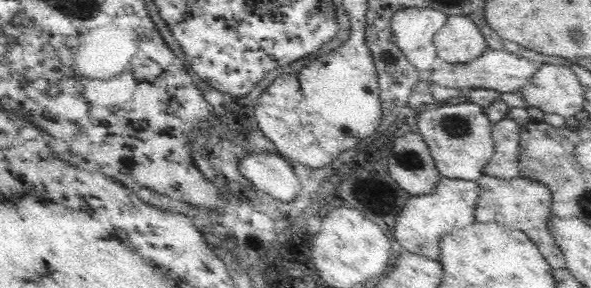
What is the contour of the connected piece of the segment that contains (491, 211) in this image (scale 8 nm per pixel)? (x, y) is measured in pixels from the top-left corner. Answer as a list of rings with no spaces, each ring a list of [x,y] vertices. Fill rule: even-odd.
[[[483,174],[478,178],[477,189],[479,197],[475,205],[475,219],[481,223],[492,221],[504,224],[506,227],[519,228],[541,251],[552,269],[565,268],[565,256],[559,250],[557,242],[548,231],[546,221],[552,216],[552,199],[549,188],[526,177],[516,177],[510,180]]]

